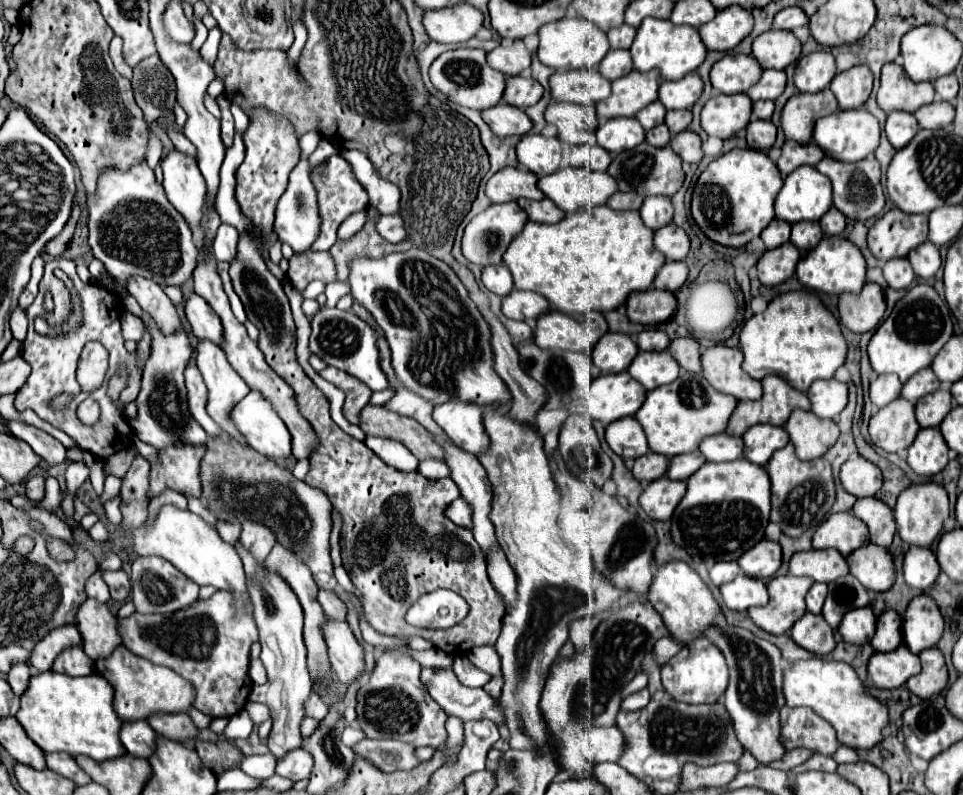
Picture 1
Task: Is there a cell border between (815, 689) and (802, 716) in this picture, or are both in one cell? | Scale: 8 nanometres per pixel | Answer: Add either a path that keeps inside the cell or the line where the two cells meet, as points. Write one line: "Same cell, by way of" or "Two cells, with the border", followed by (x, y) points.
Two cells, with the border (787, 706), (811, 707), (820, 717), (823, 717), (828, 723), (833, 725), (833, 729), (837, 732), (839, 744)

